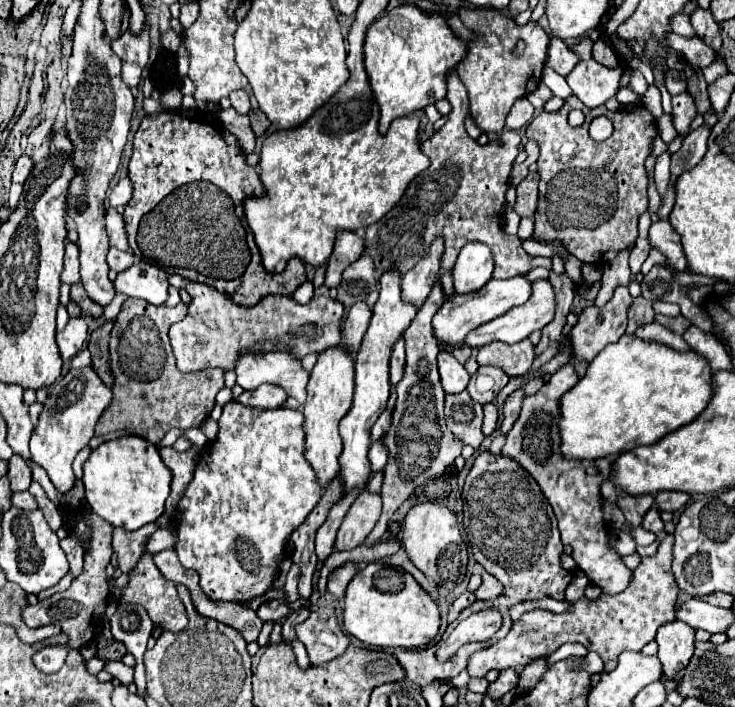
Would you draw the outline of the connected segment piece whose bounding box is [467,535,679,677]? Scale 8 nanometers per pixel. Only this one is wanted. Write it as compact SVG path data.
M665 535L659 543L659 551L653 557L643 557L639 567L633 571L631 585L617 595L601 595L595 601L579 599L573 605L571 613L551 613L551 611L531 611L513 623L509 635L499 639L491 647L471 655L467 671L471 677L485 677L491 669L513 667L517 673L523 667L537 659L539 655L551 655L563 643L583 643L589 651L601 655L605 671L613 671L621 651L641 651L643 645L655 639L655 633L661 623L675 619L675 601L679 589L675 587L675 577L671 575L671 551L673 535Z

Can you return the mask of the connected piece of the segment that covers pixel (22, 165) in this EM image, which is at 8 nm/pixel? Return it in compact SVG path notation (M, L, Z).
M21 155L17 165L15 165L15 171L13 171L13 183L23 183L29 177L31 171L33 171L31 157L29 155Z

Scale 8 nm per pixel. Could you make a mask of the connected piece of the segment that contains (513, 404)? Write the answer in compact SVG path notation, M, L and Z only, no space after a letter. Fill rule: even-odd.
M517 389L513 391L507 399L505 399L505 405L503 405L503 425L501 425L501 433L507 435L507 431L513 427L515 419L519 417L519 411L521 411L521 405L523 405L523 399L525 399L525 393L523 389Z

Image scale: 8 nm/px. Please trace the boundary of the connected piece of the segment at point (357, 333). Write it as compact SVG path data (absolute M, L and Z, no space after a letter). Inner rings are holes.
M357 301L349 313L347 313L347 319L345 319L345 347L351 349L351 351L357 351L361 341L363 341L363 335L367 333L367 327L371 323L371 307L365 303L365 301Z

